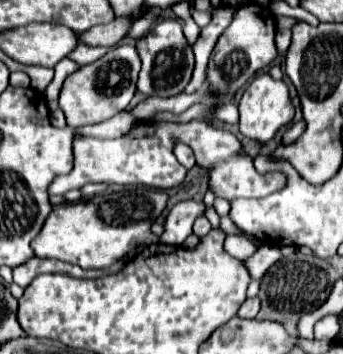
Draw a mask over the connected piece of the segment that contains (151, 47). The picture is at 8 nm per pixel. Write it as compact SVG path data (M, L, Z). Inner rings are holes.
M160 20L138 40L136 47L142 58L138 90L144 96L170 98L186 88L194 68L194 54L182 34L182 26L176 20Z

